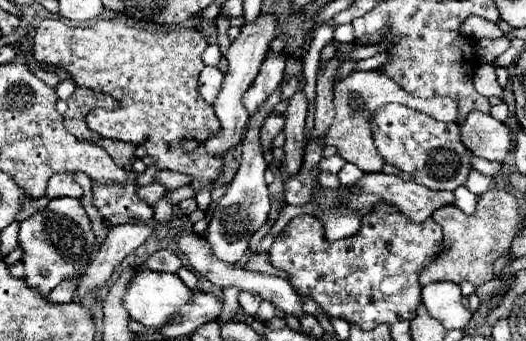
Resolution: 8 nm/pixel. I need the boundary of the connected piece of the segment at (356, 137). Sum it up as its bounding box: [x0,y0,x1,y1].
[321,71,457,173]

